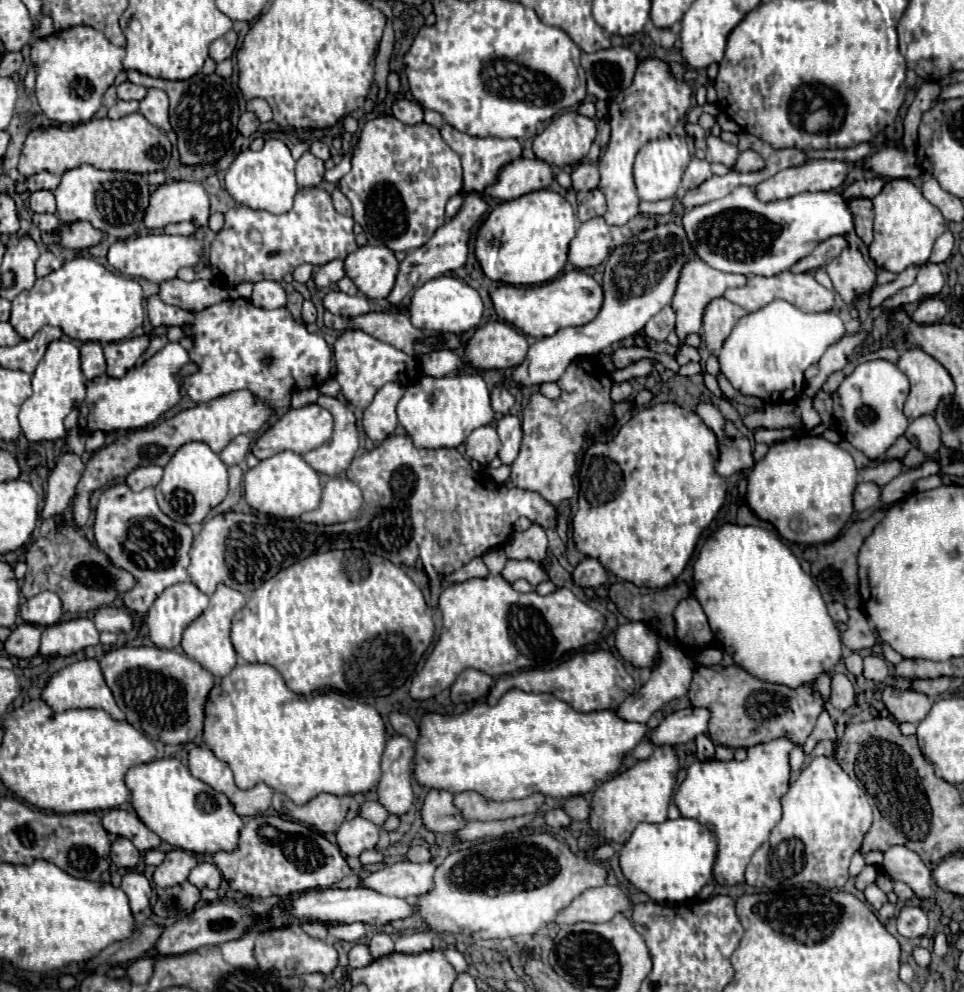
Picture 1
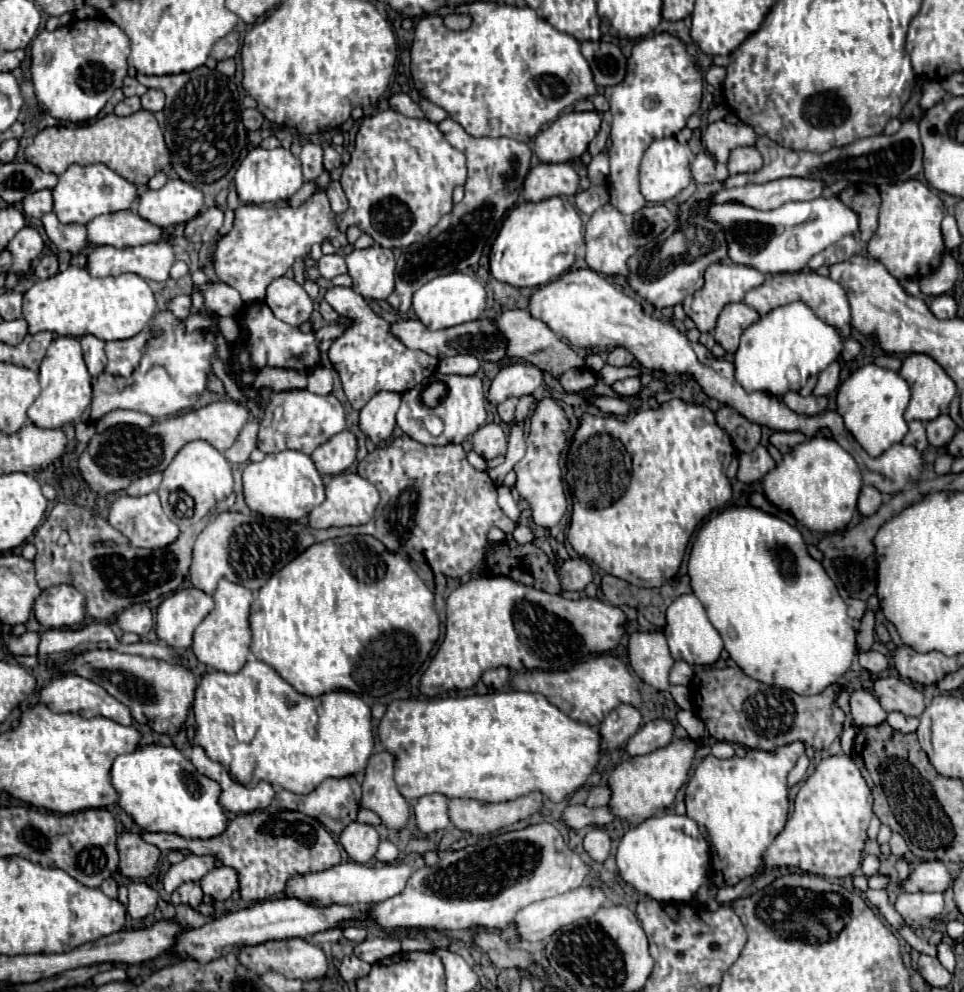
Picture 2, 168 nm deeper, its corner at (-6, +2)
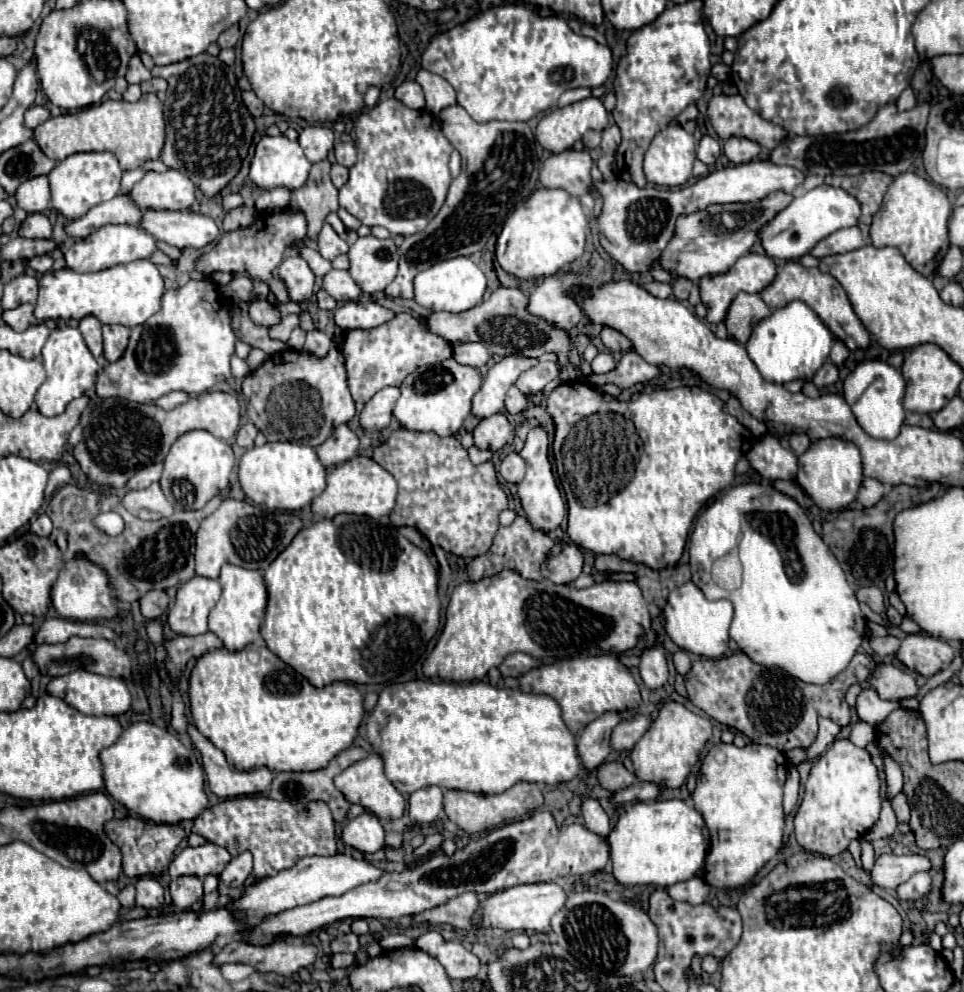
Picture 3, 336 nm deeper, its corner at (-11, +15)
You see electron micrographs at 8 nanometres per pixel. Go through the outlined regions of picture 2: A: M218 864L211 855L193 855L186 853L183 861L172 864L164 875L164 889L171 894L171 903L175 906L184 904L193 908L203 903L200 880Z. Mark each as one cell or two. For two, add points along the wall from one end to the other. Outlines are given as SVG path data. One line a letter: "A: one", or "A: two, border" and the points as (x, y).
A: two, border (198, 882), (189, 881), (182, 883), (172, 894)

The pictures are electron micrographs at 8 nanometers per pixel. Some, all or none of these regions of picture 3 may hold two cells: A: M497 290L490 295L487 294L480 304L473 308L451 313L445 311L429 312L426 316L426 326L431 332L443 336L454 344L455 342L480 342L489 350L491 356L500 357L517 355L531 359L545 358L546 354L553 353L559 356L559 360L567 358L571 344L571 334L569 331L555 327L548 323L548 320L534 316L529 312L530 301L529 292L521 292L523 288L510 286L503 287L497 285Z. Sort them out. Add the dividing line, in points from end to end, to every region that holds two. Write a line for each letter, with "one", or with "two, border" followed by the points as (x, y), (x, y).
A: one

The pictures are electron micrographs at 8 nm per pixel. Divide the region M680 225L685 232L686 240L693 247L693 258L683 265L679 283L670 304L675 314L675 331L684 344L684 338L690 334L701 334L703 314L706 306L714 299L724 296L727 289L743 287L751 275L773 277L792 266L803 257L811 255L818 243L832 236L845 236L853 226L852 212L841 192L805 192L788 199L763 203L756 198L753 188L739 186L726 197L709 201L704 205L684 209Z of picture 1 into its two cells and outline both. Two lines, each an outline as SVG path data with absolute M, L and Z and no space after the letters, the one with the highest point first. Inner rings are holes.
M739 186L726 197L709 201L704 205L684 209L684 217L680 225L685 232L686 240L693 247L693 254L706 262L709 267L725 273L742 274L747 277L759 275L773 277L792 266L803 257L811 255L818 243L832 236L845 236L853 226L852 212L849 211L847 201L841 192L805 192L788 199L763 203L756 198L753 188Z
M695 255L691 261L686 262L670 304L675 314L675 331L680 339L680 344L684 344L684 338L687 335L701 334L703 314L706 306L712 300L723 297L727 289L743 287L747 283L747 278L742 274L725 273L713 269Z

